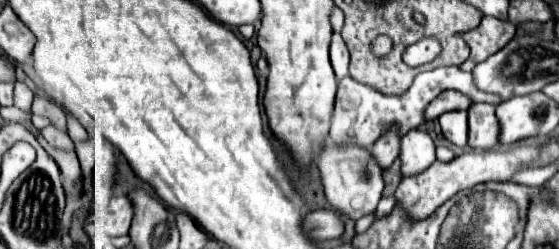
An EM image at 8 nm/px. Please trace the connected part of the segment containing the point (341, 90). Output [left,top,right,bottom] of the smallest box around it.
[330,66,498,148]

